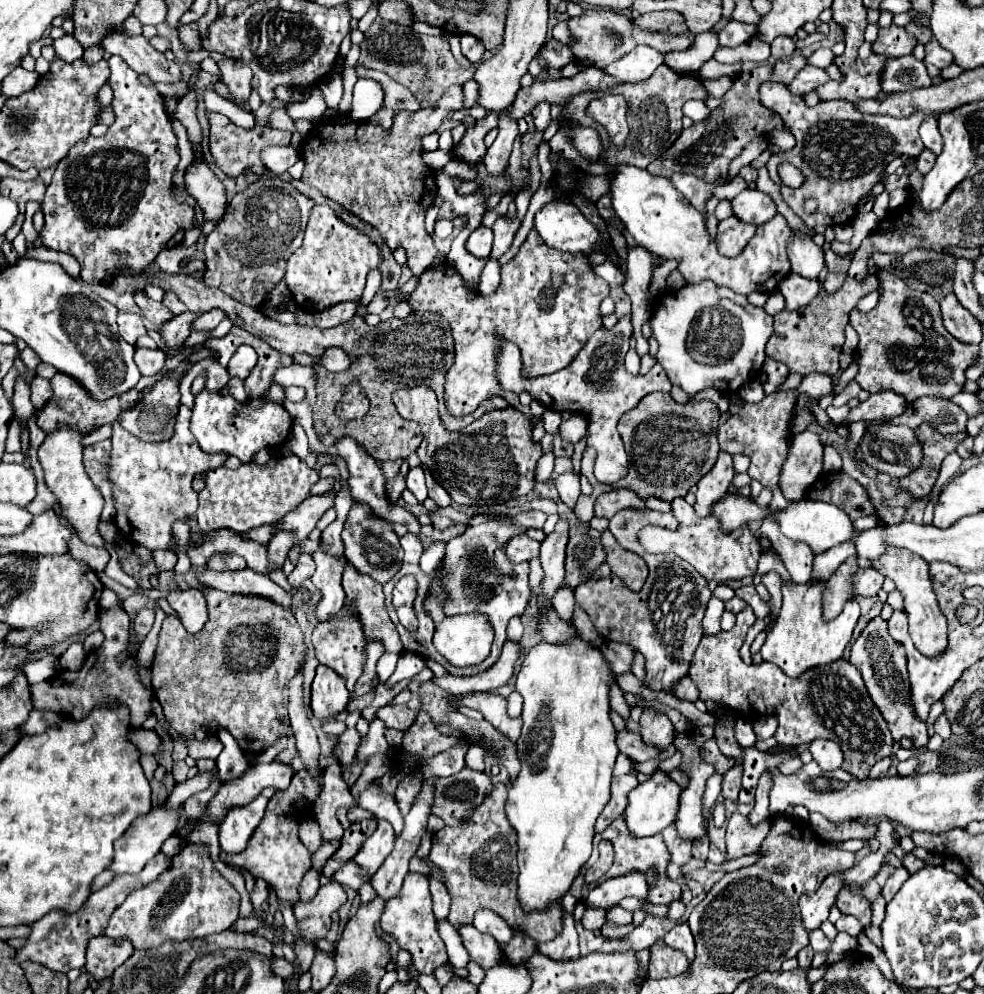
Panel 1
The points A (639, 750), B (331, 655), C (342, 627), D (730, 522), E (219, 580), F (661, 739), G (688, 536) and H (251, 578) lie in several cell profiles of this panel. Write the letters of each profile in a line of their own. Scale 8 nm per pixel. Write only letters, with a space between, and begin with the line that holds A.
A
B C
D
E H
F
G

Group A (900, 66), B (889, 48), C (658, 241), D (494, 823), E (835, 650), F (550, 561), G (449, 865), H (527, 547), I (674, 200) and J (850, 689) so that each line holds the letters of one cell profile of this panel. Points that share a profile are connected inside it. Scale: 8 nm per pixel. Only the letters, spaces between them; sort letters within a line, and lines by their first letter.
A
B
C I
D G
E
F
H
J

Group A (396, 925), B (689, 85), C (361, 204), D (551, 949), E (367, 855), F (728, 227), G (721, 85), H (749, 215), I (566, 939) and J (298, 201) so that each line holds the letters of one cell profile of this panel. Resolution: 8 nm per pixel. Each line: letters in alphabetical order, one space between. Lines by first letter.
A
B
C
D I
E
F
G
H
J

